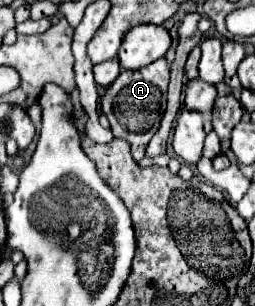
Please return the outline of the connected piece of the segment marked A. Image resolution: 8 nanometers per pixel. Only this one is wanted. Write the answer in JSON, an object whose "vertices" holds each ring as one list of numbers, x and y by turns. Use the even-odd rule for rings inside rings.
{"vertices":[[159,58,145,68,123,70,101,96,101,110,111,122,113,136,129,140,133,160,137,162,145,156,145,148,155,130,159,128,167,104,167,84,169,84,169,64,165,58]]}

